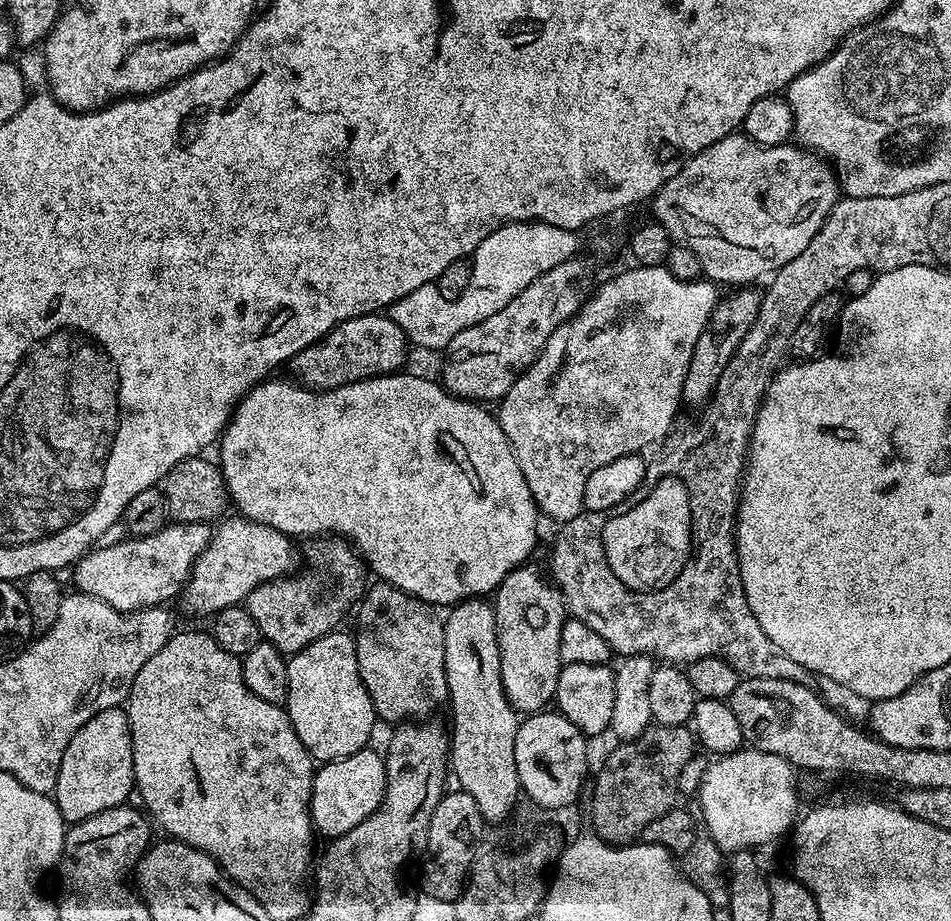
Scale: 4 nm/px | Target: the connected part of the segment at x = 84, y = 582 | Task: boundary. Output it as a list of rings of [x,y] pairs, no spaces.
[[[169,523],[158,534],[125,538],[114,546],[96,546],[84,553],[71,569],[75,591],[114,606],[119,612],[167,605],[185,591],[188,577],[202,550],[208,548],[213,529],[208,524]]]

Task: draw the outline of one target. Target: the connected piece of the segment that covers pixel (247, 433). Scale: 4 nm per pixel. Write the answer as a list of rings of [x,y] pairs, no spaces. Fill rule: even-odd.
[[[393,374],[390,376],[371,376],[368,380],[359,380],[353,384],[346,386],[338,386],[334,390],[326,390],[325,392],[318,392],[315,388],[306,388],[303,384],[297,382],[295,379],[287,378],[288,380],[276,380],[277,378],[268,378],[256,385],[255,388],[244,395],[243,400],[236,406],[235,412],[232,414],[232,419],[228,421],[222,435],[218,440],[218,449],[220,448],[220,460],[218,459],[218,467],[224,481],[228,487],[228,498],[231,507],[235,509],[239,515],[246,520],[253,520],[259,524],[270,526],[274,530],[278,530],[284,536],[291,536],[293,538],[324,538],[331,534],[336,538],[343,538],[351,543],[352,547],[360,554],[360,559],[364,561],[367,571],[372,572],[383,583],[392,584],[398,590],[402,590],[406,594],[410,594],[414,598],[418,598],[423,604],[431,604],[439,606],[439,604],[448,604],[447,606],[455,606],[462,600],[471,600],[473,598],[484,598],[489,594],[495,593],[496,587],[502,583],[506,578],[506,574],[510,574],[521,564],[529,563],[532,551],[536,548],[536,520],[538,521],[538,509],[534,498],[530,494],[530,486],[526,486],[526,478],[522,474],[522,470],[516,461],[514,450],[510,446],[510,442],[506,438],[506,434],[502,430],[499,419],[495,415],[492,416],[487,412],[485,405],[480,402],[473,402],[465,400],[459,396],[453,396],[447,388],[436,384],[432,380],[427,380],[424,376],[404,376],[405,374]]]

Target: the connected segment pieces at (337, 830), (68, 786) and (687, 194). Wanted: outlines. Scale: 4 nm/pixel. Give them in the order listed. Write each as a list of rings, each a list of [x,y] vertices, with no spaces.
[[[366,747],[358,754],[341,760],[329,760],[323,766],[315,769],[312,777],[312,826],[319,835],[321,832],[324,838],[341,836],[346,834],[346,830],[354,830],[354,826],[358,826],[358,822],[370,818],[370,814],[374,814],[374,810],[378,810],[384,797],[388,775],[384,769],[385,757],[381,753],[379,756],[378,753],[372,751],[371,747]]]
[[[123,707],[107,708],[94,714],[70,738],[70,746],[62,754],[62,766],[58,766],[54,799],[64,821],[73,825],[125,803],[127,796],[133,795],[135,779],[128,713]]]
[[[733,134],[714,142],[698,155],[691,156],[682,166],[682,170],[662,185],[651,201],[650,207],[652,207],[653,214],[656,215],[653,216],[655,223],[661,224],[673,241],[682,241],[683,247],[694,250],[700,256],[700,270],[707,279],[720,286],[723,284],[748,286],[756,282],[759,276],[771,277],[779,272],[782,266],[786,266],[786,262],[798,258],[798,254],[802,254],[802,250],[806,250],[806,246],[810,246],[810,238],[814,238],[814,234],[818,234],[818,230],[824,225],[826,218],[832,212],[832,207],[837,200],[841,199],[841,196],[840,182],[836,179],[833,165],[817,153],[805,150],[792,142],[780,145],[760,145],[745,134]]]

